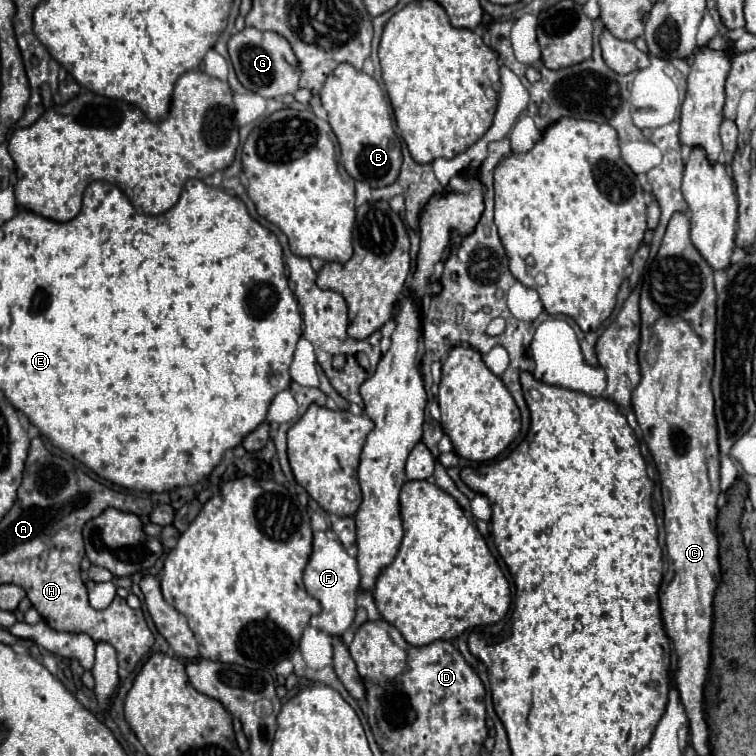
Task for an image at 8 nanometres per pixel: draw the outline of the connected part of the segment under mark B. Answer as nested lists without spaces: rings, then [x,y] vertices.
[[[340,64],[328,76],[320,98],[324,110],[328,112],[328,124],[338,138],[340,160],[346,172],[354,180],[366,182],[372,188],[390,186],[390,182],[398,178],[398,170],[402,166],[402,148],[392,128],[388,100],[378,82],[350,64]]]

